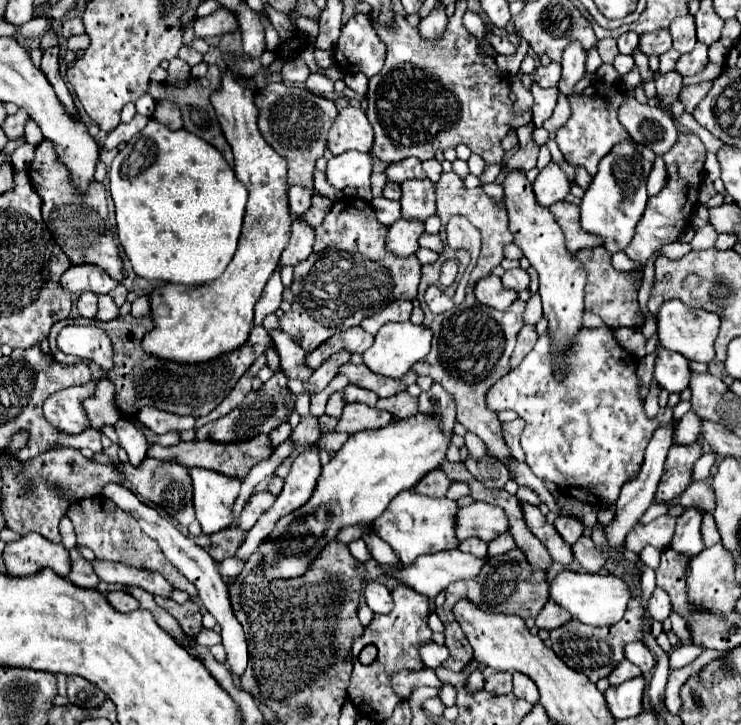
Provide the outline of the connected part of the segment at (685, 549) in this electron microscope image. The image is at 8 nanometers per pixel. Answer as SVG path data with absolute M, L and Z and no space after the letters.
M686 508L686 512L676 520L676 532L670 542L670 548L686 558L694 558L704 550L704 542L700 536L700 522L702 510L700 508Z

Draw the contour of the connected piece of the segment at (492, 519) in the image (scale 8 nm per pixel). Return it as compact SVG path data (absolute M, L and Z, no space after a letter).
M474 502L472 506L460 508L458 512L456 534L460 540L478 536L484 542L490 542L508 530L510 530L508 516L500 506L492 506L486 502Z

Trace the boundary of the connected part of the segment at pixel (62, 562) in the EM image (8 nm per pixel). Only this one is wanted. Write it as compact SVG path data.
M38 534L22 536L6 544L4 562L14 576L32 576L44 568L66 578L70 572L70 554L62 544L54 544Z

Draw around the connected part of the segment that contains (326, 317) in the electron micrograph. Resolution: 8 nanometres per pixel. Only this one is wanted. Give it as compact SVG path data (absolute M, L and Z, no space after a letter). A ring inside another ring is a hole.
M342 198L334 202L324 222L316 228L314 252L302 264L294 266L292 310L280 318L280 328L290 334L302 334L304 352L316 350L322 342L340 330L360 326L360 322L386 308L394 300L414 300L420 284L422 264L416 256L398 258L386 250L388 228L378 224L374 210L366 200Z

